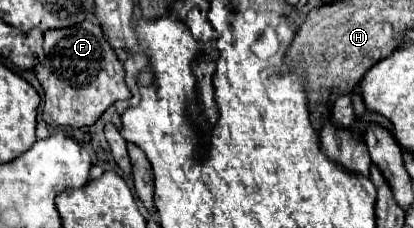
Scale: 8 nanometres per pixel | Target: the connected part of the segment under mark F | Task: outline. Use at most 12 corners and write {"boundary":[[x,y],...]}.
{"boundary":[[101,27],[45,31],[43,121],[93,125],[129,99]]}

